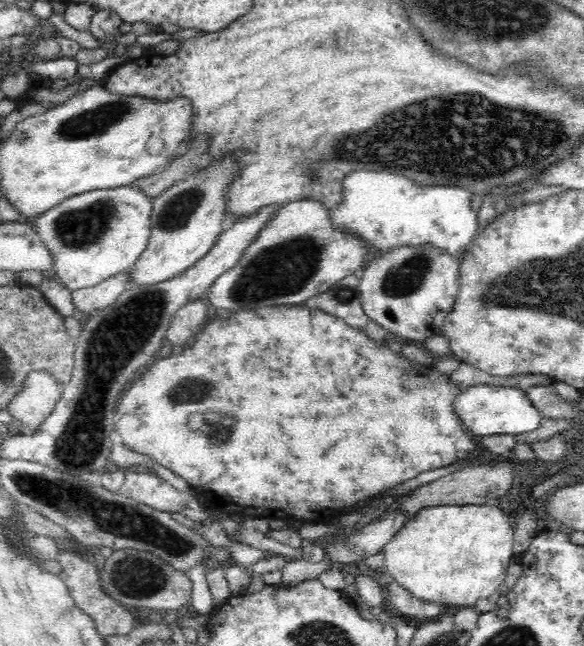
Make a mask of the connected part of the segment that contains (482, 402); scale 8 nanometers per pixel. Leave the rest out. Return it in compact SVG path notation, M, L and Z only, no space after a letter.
M482 384L465 388L454 400L454 411L460 415L464 429L468 429L477 439L493 434L513 434L530 432L540 426L543 416L532 405L526 391L518 388Z

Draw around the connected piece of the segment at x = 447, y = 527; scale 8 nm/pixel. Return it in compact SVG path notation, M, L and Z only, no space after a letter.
M495 503L486 505L438 505L417 512L383 546L387 572L407 592L420 600L440 606L454 605L474 608L480 599L488 599L504 584L508 566L516 560L512 538L514 528L508 516Z

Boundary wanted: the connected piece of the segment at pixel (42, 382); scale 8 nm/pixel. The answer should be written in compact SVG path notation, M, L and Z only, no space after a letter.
M48 371L30 372L20 392L17 392L7 406L14 426L26 424L36 431L56 408L62 396L62 387Z

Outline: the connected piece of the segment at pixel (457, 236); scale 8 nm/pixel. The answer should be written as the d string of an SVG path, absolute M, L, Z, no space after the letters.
M354 172L344 180L344 198L338 208L330 208L332 225L340 231L350 231L362 238L369 245L371 255L390 252L396 246L432 246L456 259L462 257L472 244L474 236L481 230L477 213L470 205L470 197L474 192L460 187L448 186L416 186L404 176L394 176L390 172Z

